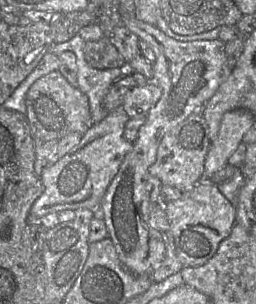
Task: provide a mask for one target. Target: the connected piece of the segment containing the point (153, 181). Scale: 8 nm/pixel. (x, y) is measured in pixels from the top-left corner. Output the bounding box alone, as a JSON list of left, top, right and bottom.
[95,17,232,275]

